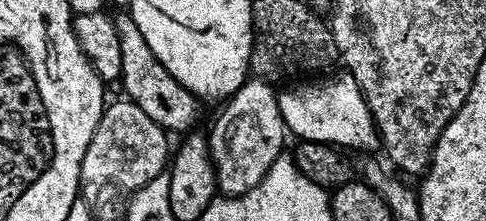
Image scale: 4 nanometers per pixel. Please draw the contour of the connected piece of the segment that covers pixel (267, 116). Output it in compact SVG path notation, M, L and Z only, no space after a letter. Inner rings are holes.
M245 79L242 86L221 107L224 108L220 116L212 123L212 135L207 136L208 149L215 160L219 194L235 197L244 195L264 180L268 167L274 165L276 158L285 150L286 128L280 112L277 88L266 79Z

